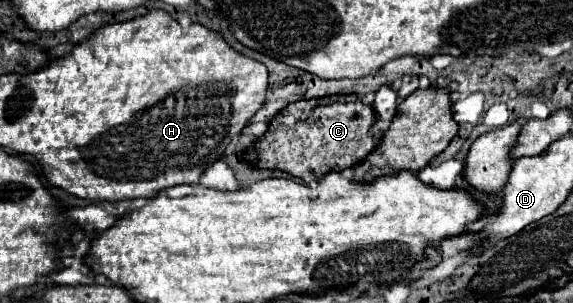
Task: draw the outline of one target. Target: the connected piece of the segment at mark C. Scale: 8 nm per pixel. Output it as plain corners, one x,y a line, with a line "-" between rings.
328,95
284,107
270,121
262,139
248,149
248,157
244,155
244,159
254,167
280,169
310,183
322,179
328,171
356,167
374,151
380,139
382,131
376,131
372,105
362,103
356,95

